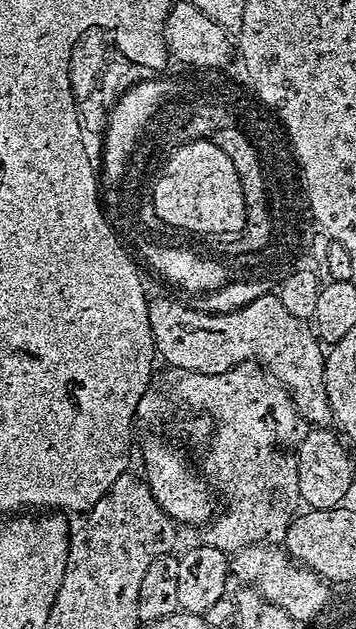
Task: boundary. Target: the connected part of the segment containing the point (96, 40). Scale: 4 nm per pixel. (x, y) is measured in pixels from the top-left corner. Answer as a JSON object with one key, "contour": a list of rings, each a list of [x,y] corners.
{"contour":[[[90,30],[75,39],[69,55],[69,87],[72,89],[74,108],[77,111],[82,149],[96,153],[103,146],[102,132],[105,130],[110,112],[120,97],[132,86],[152,79],[151,68],[128,61],[118,47],[103,33]]]}

